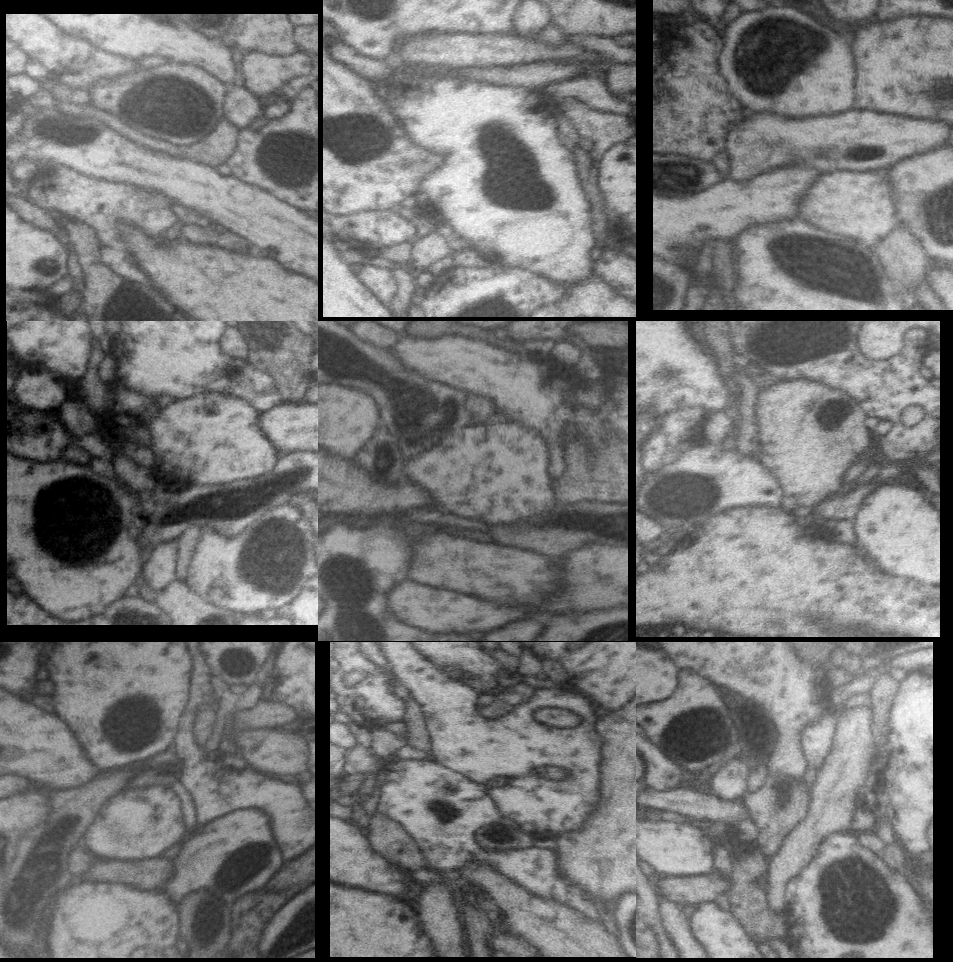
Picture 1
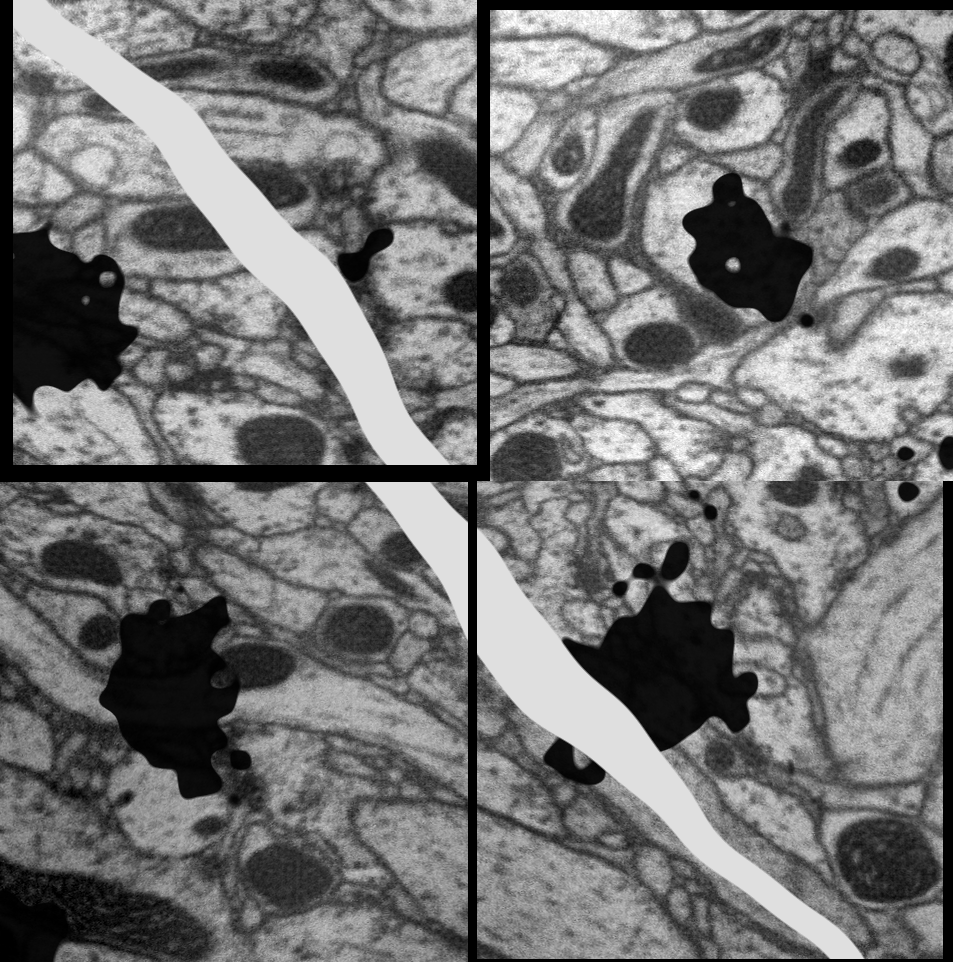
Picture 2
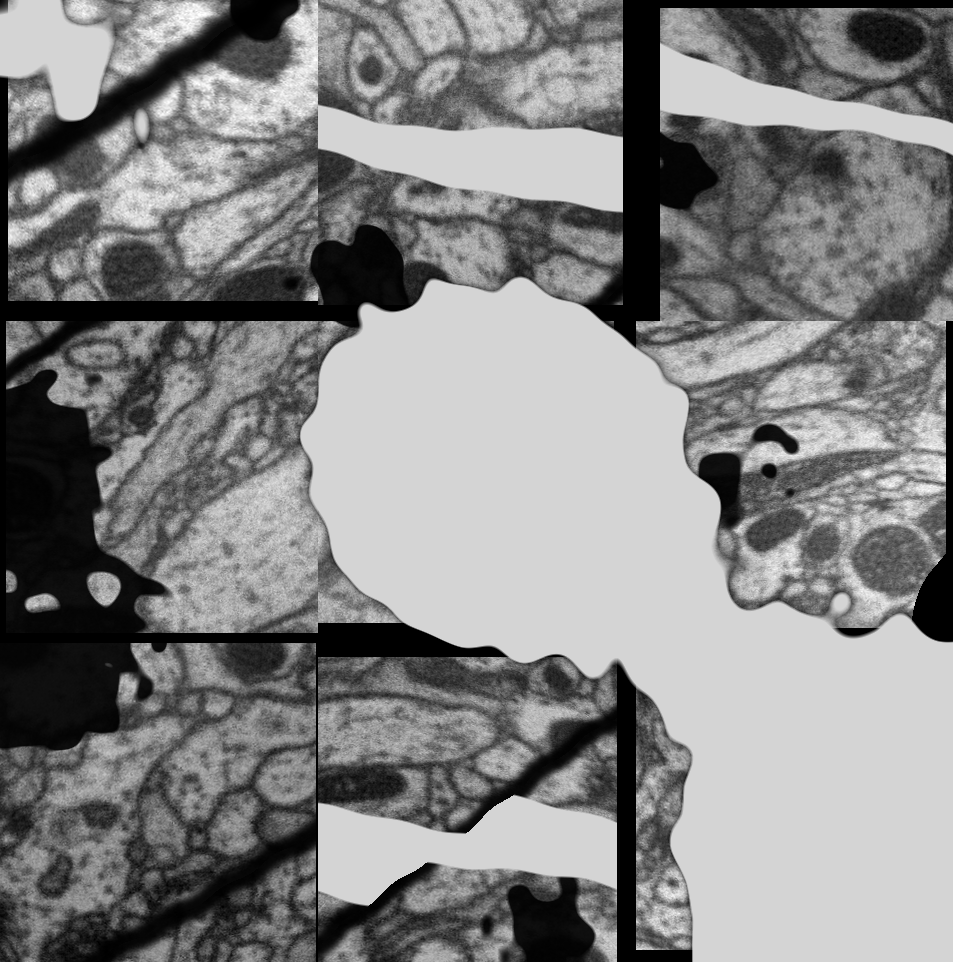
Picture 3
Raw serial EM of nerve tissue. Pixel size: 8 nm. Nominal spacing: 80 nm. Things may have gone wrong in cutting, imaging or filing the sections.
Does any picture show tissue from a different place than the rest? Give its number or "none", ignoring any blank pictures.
none

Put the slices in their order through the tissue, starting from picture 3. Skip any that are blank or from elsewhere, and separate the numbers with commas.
3, 2, 1

